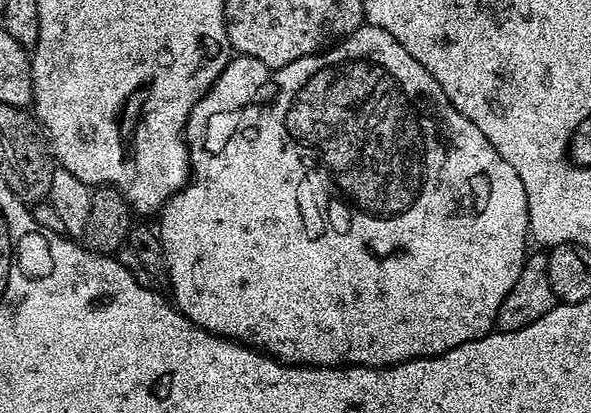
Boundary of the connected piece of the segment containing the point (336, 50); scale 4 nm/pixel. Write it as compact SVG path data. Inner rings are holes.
M362 25L347 38L335 43L331 48L319 53L311 54L305 58L294 60L285 66L275 68L262 64L253 58L236 56L229 61L228 66L218 76L218 80L198 100L198 104L190 112L188 127L184 129L184 137L188 143L188 158L192 161L192 172L188 185L183 186L173 198L165 202L164 207L158 211L160 218L160 230L158 237L164 249L164 261L166 263L166 278L172 282L172 294L174 305L195 326L202 327L212 334L221 334L224 338L231 338L234 342L243 342L245 346L253 348L271 348L273 358L280 359L285 364L297 366L393 366L399 362L409 362L412 358L432 358L435 354L444 354L450 348L458 348L458 344L472 342L475 338L481 338L496 326L496 317L502 308L502 300L514 288L514 280L518 280L518 272L522 272L524 260L530 250L530 235L528 232L528 201L526 200L526 188L514 168L498 156L498 152L482 136L482 132L466 116L459 114L450 104L446 92L434 80L390 32L386 32L377 26Z

